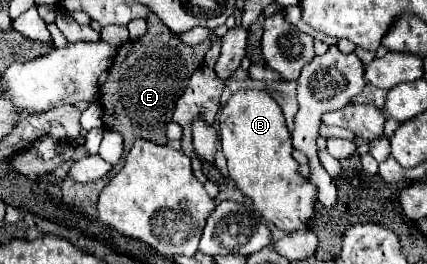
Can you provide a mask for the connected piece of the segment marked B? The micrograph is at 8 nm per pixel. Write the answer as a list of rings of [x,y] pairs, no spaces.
[[[238,90],[220,110],[218,122],[222,130],[222,152],[236,188],[252,200],[252,206],[266,222],[282,232],[292,234],[306,230],[314,218],[318,188],[298,172],[298,162],[292,156],[290,132],[276,100],[262,90]]]

